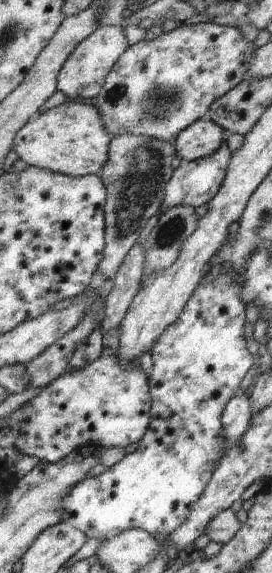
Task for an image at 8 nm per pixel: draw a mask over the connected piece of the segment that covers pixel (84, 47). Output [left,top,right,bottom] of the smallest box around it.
[58,25,131,101]

